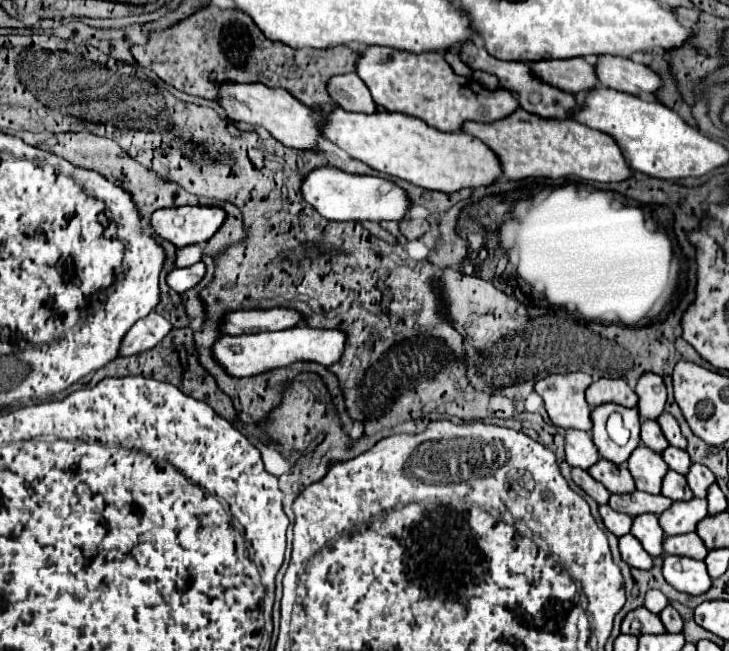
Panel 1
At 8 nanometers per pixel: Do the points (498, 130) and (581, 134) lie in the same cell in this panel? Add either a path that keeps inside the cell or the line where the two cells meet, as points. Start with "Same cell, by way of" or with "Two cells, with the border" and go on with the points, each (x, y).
Same cell, by way of (564, 129)

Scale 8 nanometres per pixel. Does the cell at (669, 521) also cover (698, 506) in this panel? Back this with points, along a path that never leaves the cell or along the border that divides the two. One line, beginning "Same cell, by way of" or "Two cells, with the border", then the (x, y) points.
Same cell, by way of (677, 517)

